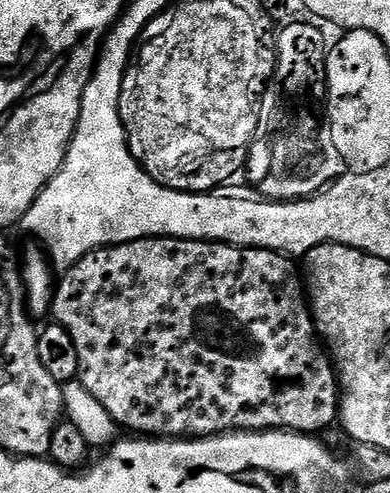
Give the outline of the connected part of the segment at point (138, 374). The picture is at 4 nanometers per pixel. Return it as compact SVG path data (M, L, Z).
M148 237L147 239L139 239L122 245L109 245L106 249L91 251L86 257L64 270L65 278L62 281L60 278L53 295L51 313L56 324L62 325L71 335L71 339L75 343L75 349L79 351L79 371L77 376L83 383L83 387L87 387L87 391L91 391L91 395L95 395L95 399L99 399L99 403L103 403L103 407L107 407L111 419L115 419L122 430L134 429L137 432L134 434L152 435L157 439L200 439L203 437L219 437L223 433L232 433L234 431L288 431L290 433L317 435L320 434L320 429L325 429L332 421L334 424L338 420L339 386L335 366L318 334L317 326L313 323L313 310L307 296L307 285L303 280L302 270L299 268L298 262L296 265L293 261L296 260L292 256L276 253L273 249L250 249L240 245L227 245L219 241L188 241L182 237Z

